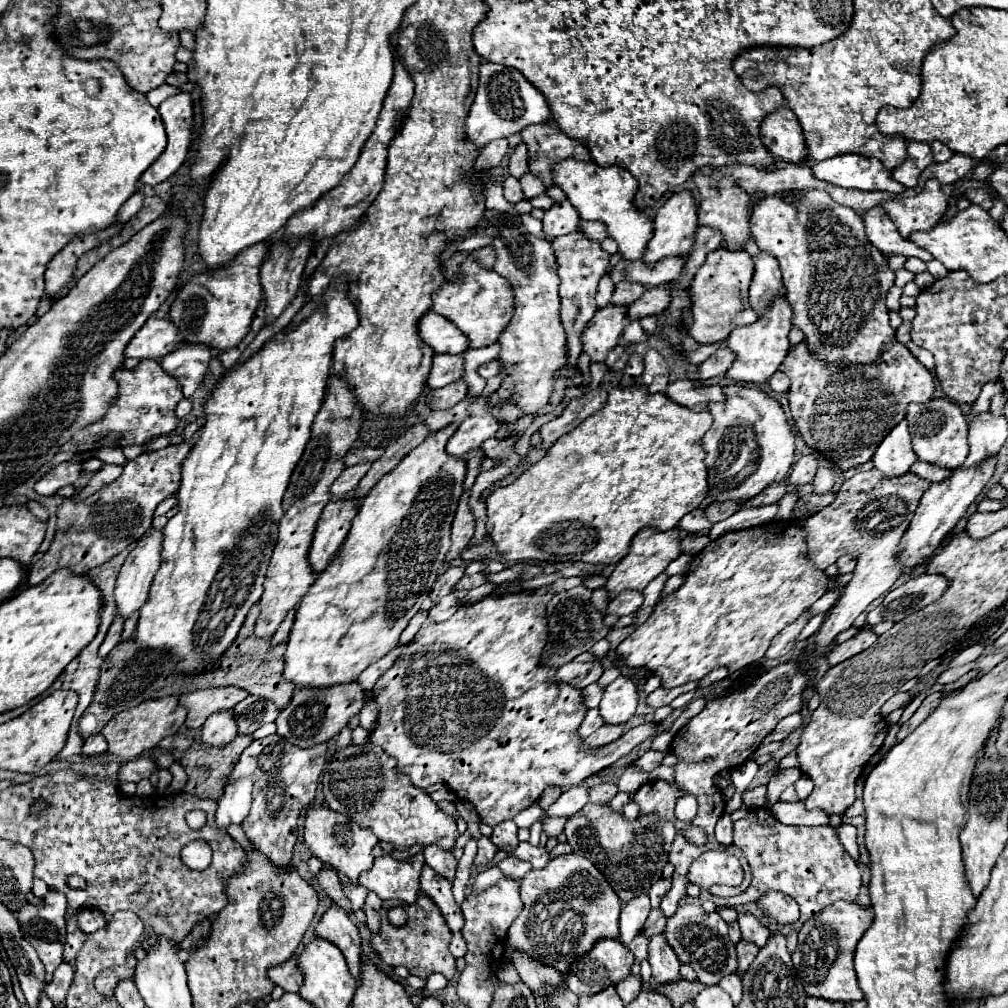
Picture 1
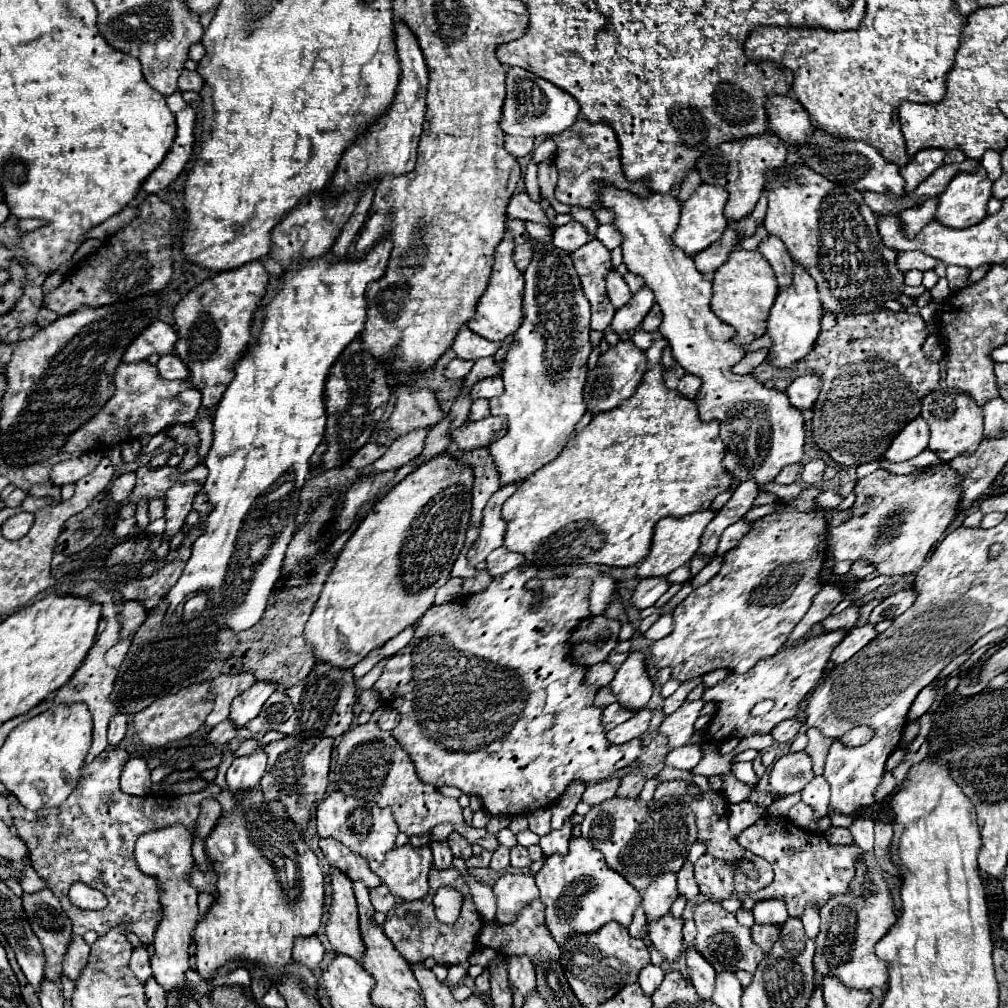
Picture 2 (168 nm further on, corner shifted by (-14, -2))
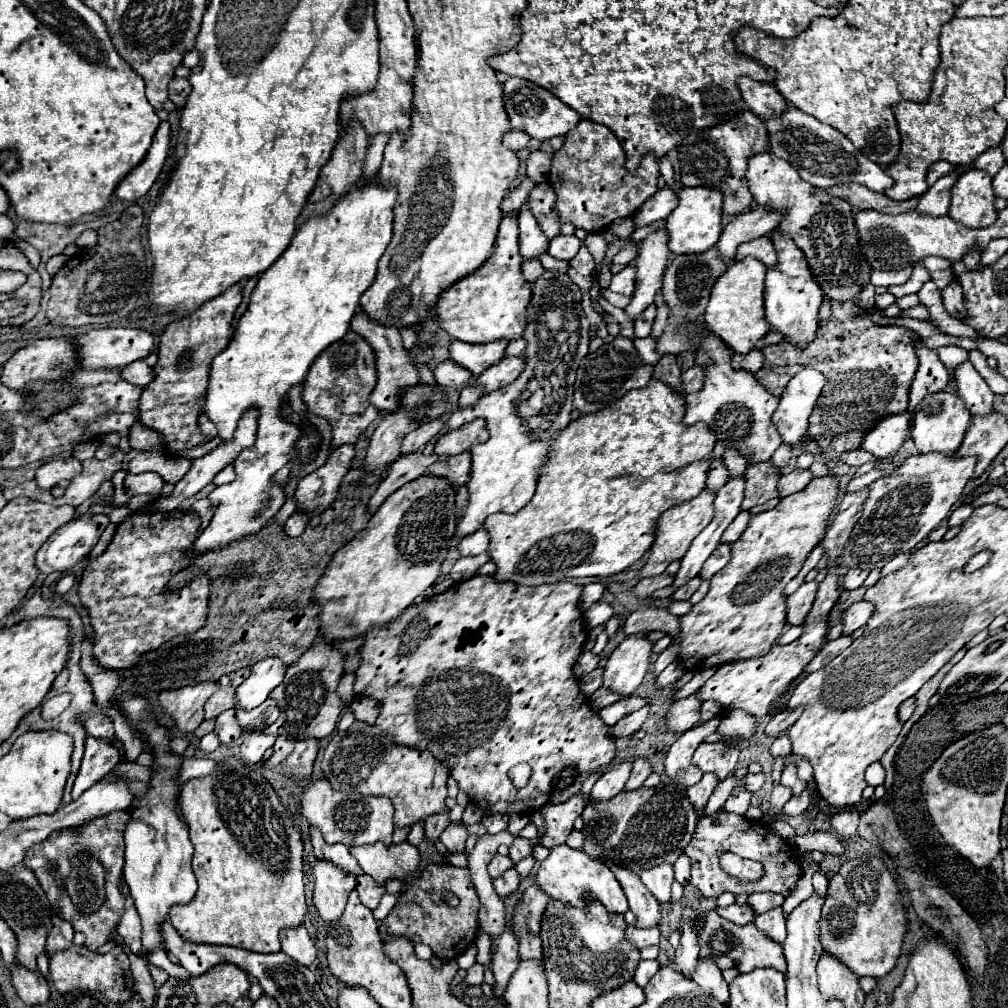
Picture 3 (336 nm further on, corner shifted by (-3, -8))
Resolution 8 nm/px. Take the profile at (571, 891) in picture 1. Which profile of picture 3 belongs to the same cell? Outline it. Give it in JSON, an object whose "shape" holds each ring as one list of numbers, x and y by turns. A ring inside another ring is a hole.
{"shape":[[566,843,554,847,550,851,550,857,542,861,536,883,548,893,550,899,558,899,566,905,584,907,584,901,590,897,590,899,598,899,610,913,626,913,628,911,626,895,624,895,620,883,616,881,614,873,600,859,588,857,582,851,574,851]]}

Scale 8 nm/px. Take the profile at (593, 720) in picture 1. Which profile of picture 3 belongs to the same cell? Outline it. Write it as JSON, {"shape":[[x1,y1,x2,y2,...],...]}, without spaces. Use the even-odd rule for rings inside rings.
{"shape":[[630,695,630,697,622,697,622,699,618,699,616,703,612,703,612,705,604,707,604,709,600,709,598,715,600,715,600,719,602,719,608,727,612,727,612,725,616,725,622,717,626,717,628,713,632,713,632,711,644,707,646,703,648,703,648,699,638,697,638,695]]}

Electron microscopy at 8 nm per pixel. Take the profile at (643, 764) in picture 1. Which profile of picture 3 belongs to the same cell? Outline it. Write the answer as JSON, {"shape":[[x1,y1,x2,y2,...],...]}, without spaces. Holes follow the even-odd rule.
{"shape":[[728,737,716,743,702,743,694,753,694,763,700,771,716,773,720,781,724,781,736,767,740,755,740,743,730,743]]}

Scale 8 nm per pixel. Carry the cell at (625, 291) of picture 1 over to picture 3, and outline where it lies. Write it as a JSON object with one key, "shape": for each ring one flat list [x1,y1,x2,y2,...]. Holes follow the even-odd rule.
{"shape":[[630,263,620,273,612,275,610,291,622,293,622,295,632,295,634,293,634,285,636,285,636,267]]}

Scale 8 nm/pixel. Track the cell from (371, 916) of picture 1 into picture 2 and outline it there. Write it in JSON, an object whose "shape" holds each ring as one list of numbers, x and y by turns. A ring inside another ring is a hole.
{"shape":[[379,885,375,891,371,891,371,903,373,903,375,911,389,913,389,911,395,907,397,899,389,893,389,889,387,889,385,885]]}

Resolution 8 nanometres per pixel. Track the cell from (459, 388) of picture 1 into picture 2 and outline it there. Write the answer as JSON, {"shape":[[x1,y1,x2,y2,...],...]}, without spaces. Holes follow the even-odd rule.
{"shape":[[495,375,493,377,487,377,483,381,477,381,471,389,467,389,469,393,469,399,475,401,479,397,485,397,485,399,491,399,495,395,501,395,505,390,501,375]]}

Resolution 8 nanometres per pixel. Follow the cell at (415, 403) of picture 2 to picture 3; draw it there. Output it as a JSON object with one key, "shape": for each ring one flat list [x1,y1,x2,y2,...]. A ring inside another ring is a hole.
{"shape":[[362,309,352,317,350,323,352,331,360,333,374,349,376,353,376,369,378,369,378,383,374,393,370,395,370,403,378,409,378,411,386,411,390,413,392,409,396,409,398,405,398,397,400,397,400,389,408,387,408,385,416,385,418,383,418,369,414,367,410,353,404,349,402,339,400,339,400,329,394,325,380,325,378,321,370,319]]}

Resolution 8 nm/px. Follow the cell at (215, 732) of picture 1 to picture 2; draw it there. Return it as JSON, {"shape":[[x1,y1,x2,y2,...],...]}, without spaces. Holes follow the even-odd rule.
{"shape":[[257,681,253,687,249,687,247,691,243,691,243,695,235,697,235,701,231,703,231,713,229,713,229,721,235,725,235,727,245,727,249,721,253,721,263,703,267,701,267,697,275,691,277,687,273,683,263,683,263,681]]}

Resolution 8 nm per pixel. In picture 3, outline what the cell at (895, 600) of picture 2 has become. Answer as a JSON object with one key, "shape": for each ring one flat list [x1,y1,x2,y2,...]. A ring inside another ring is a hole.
{"shape":[[860,601,860,603,850,605,850,607,842,613,842,623,844,623,842,633,852,635,852,631,858,629,858,627,862,627,862,625,868,621,870,615,872,615,872,603]]}

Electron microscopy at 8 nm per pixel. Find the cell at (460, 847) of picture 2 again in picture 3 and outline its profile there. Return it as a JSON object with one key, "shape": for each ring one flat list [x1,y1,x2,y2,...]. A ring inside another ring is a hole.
{"shape":[[462,821,450,823,440,835,440,841,446,845,446,849,450,853,462,853,464,845,466,845,466,839,468,839,468,829]]}

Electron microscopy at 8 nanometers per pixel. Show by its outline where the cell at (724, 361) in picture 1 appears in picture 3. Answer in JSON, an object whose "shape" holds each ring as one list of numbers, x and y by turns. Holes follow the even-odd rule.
{"shape":[[752,349,752,351,746,353,746,355,732,353,732,367,734,367,736,371,756,373,762,365,764,365,764,355,762,355,760,349]]}

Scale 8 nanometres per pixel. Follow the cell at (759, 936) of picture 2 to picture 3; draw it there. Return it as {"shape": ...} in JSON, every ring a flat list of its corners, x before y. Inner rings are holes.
{"shape":[[774,907,762,915,756,917,754,921,758,925,760,931,768,933,768,937,772,937,774,941,784,941,786,937,786,915,782,913,782,907]]}

